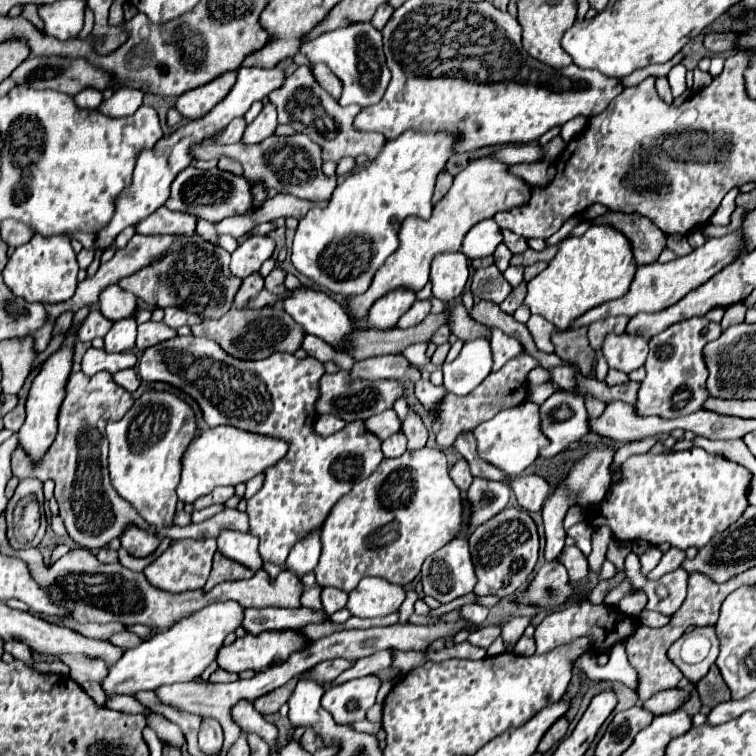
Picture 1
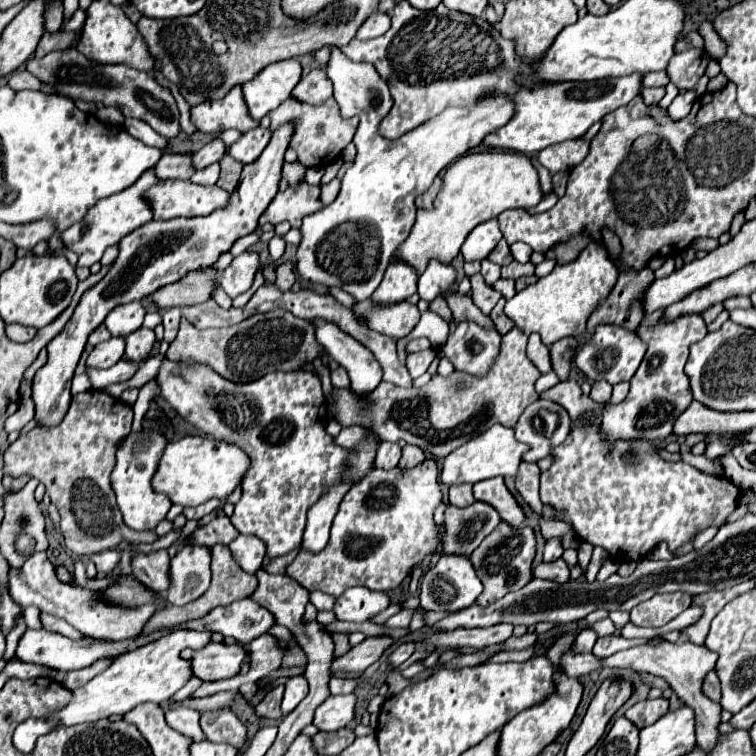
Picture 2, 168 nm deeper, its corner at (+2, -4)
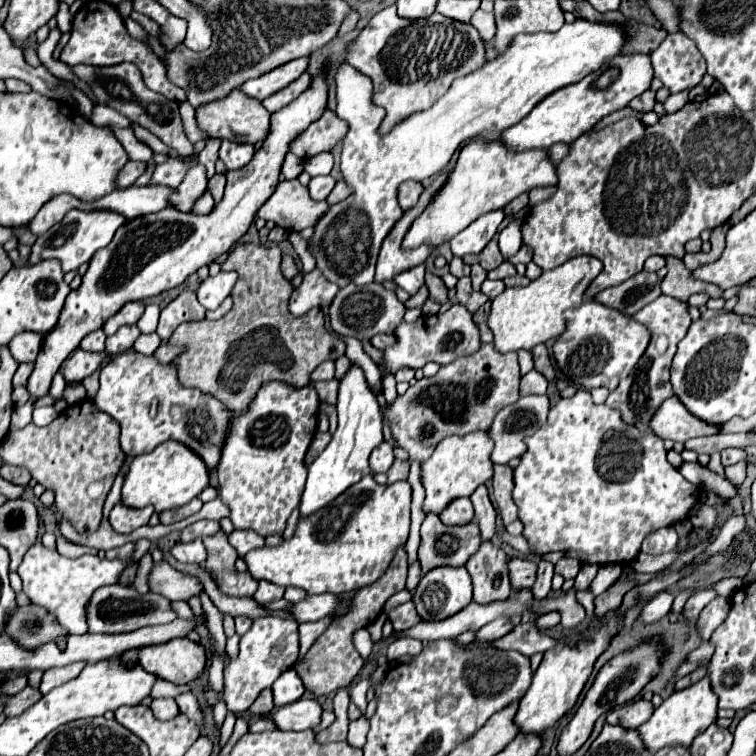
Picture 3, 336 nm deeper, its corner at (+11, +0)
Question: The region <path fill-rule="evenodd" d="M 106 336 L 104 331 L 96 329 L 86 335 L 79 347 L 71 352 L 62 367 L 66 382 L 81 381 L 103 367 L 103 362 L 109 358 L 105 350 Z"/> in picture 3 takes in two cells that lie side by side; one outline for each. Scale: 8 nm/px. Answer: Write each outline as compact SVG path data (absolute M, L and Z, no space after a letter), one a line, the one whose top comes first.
M96 329L94 332L86 335L85 338L79 344L79 348L82 350L88 350L91 352L100 352L105 350L106 336L104 331Z
M76 348L71 352L62 367L62 372L66 382L81 381L103 367L103 362L109 358L106 350L100 352L91 352Z

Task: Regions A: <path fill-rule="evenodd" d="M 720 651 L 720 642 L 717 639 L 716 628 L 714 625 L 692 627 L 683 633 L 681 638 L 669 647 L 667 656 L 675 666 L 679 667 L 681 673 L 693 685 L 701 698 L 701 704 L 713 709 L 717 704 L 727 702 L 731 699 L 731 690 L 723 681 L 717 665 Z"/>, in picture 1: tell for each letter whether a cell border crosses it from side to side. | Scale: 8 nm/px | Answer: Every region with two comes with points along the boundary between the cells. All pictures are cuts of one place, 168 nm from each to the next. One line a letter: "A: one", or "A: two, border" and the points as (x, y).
A: two, border (716, 664), (712, 664), (704, 676), (693, 684)

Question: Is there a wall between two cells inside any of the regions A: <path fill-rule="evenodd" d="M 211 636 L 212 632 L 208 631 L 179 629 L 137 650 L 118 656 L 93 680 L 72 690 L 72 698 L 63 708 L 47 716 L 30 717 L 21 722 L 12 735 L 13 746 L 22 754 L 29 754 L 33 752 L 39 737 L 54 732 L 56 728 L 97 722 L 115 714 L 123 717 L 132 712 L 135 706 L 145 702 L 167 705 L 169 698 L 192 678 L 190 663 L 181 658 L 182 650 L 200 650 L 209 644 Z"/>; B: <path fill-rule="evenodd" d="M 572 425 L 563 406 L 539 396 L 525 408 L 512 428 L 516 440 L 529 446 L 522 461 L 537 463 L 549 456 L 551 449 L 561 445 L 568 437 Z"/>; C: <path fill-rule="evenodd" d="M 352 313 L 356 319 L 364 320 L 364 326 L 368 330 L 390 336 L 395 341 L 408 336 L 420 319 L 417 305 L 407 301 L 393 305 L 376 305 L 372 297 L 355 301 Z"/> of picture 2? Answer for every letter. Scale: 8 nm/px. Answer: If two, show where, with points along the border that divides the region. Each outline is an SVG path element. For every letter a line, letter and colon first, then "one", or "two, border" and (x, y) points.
A: one
B: one
C: one

